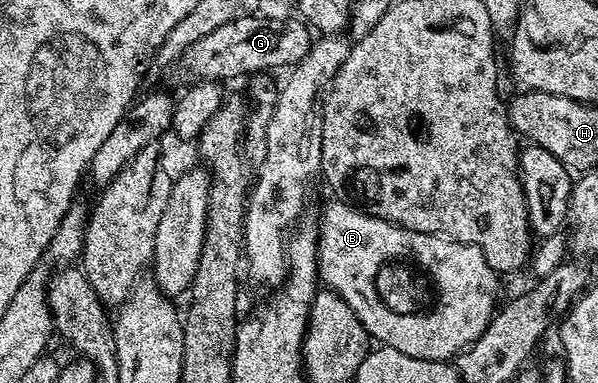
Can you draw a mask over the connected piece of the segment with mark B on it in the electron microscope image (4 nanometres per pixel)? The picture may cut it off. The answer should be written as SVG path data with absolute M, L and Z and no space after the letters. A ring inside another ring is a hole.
M333 200L326 206L322 214L322 223L317 223L318 268L320 278L329 289L337 292L346 301L348 308L356 312L356 316L370 334L375 343L390 347L396 352L404 352L404 356L412 356L420 360L445 362L463 353L479 336L486 331L490 321L494 319L494 289L498 286L499 275L488 264L484 252L467 242L452 240L436 240L419 230L406 230L385 216L367 214L363 209L346 200ZM402 250L414 250L422 258L422 262L430 262L430 270L438 274L437 286L442 286L442 310L434 314L434 318L394 318L394 314L386 314L382 306L378 306L378 298L374 298L374 286L370 286L370 274L378 270L378 262L386 258L386 254L402 254Z

